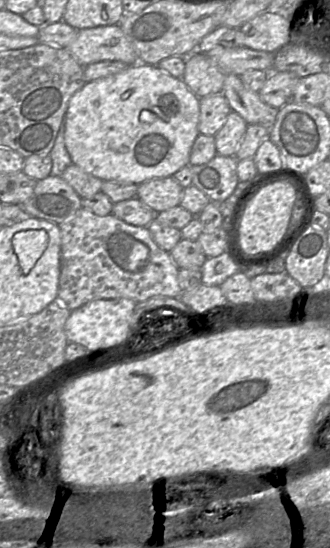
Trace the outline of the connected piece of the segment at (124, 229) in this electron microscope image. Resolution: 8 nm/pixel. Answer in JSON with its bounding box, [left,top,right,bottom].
[57,207,182,311]

